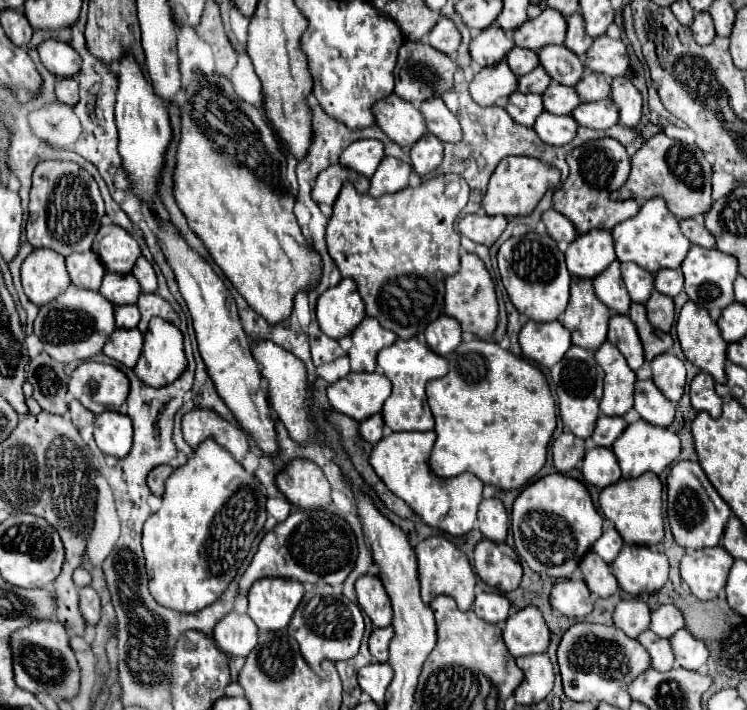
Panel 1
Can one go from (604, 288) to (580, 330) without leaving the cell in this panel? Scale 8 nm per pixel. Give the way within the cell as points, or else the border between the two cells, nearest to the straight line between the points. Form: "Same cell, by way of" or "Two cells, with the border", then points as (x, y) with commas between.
Two cells, with the border (592, 279), (592, 285), (595, 296), (597, 296), (597, 298), (603, 304), (605, 304), (605, 306), (609, 308), (609, 310), (612, 313)

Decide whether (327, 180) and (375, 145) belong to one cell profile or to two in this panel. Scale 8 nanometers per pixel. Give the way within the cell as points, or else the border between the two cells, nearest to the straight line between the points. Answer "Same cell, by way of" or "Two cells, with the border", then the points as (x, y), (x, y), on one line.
Two cells, with the border (339, 163), (341, 166), (350, 168), (353, 172), (362, 174), (370, 179)

